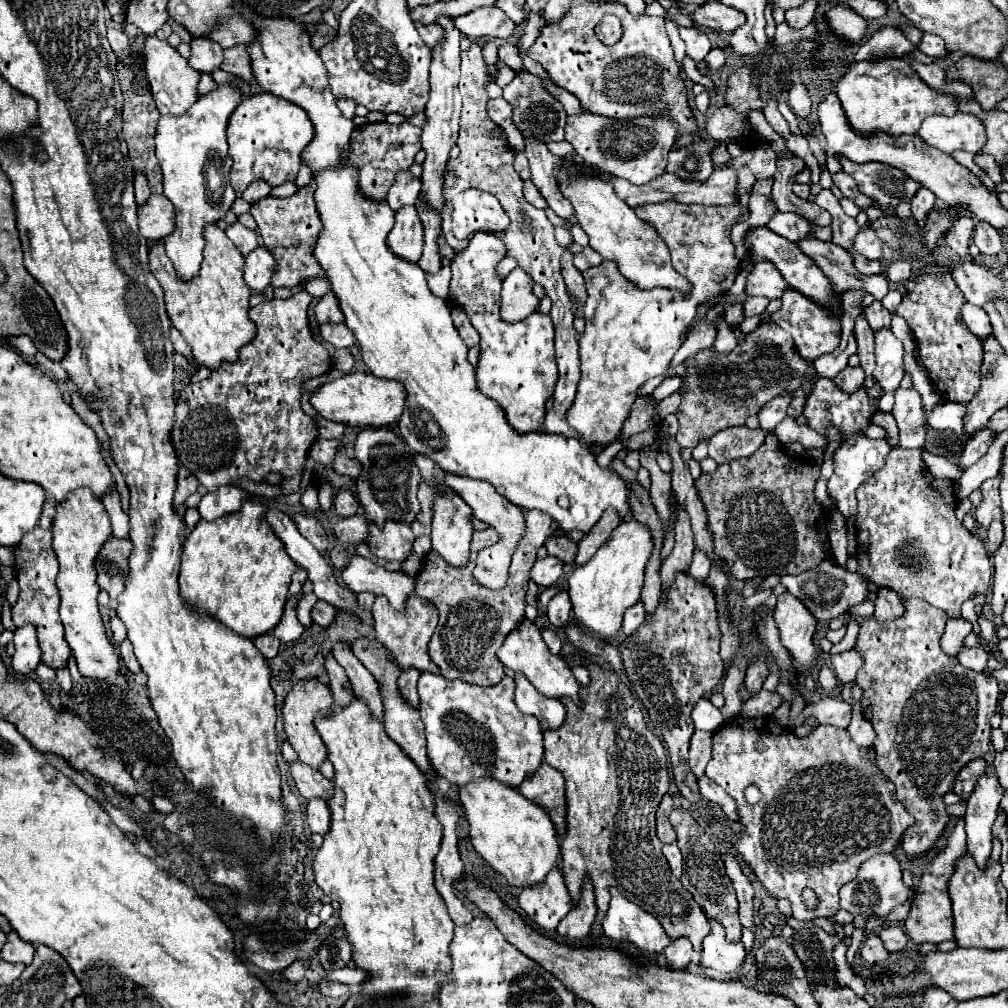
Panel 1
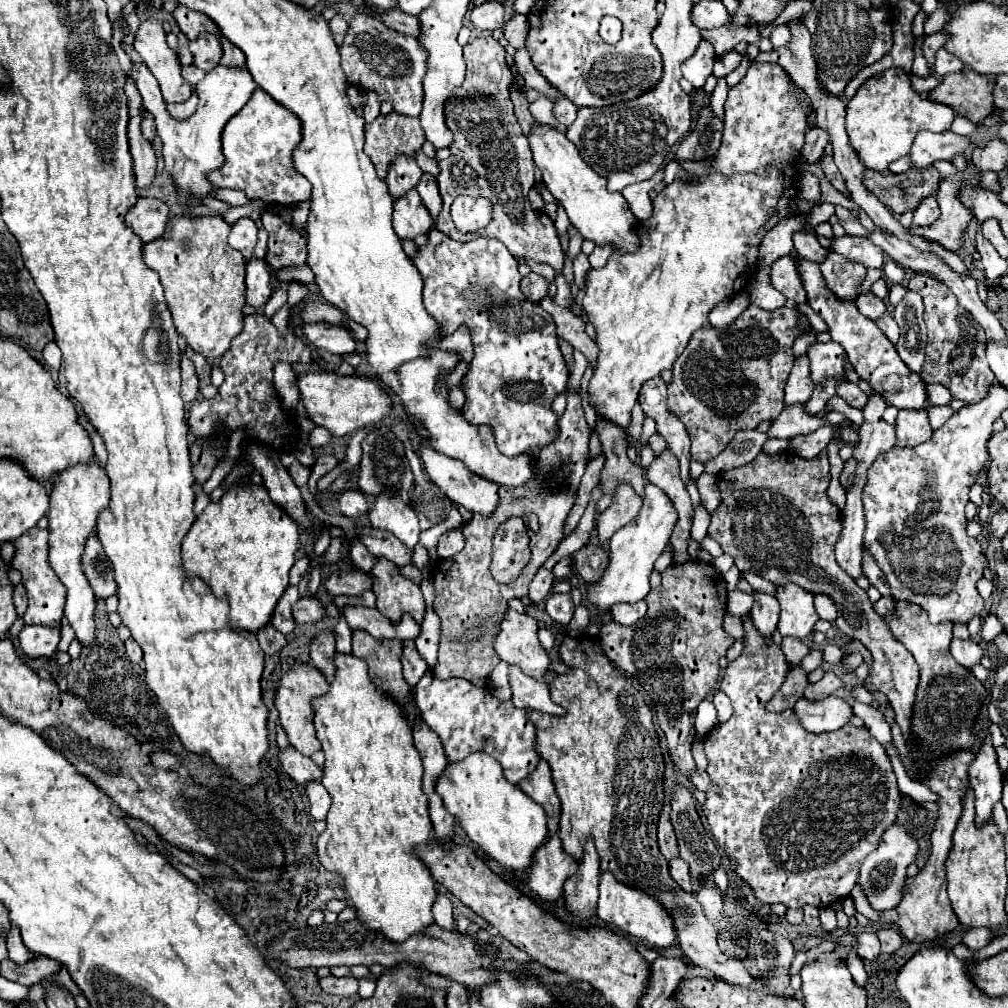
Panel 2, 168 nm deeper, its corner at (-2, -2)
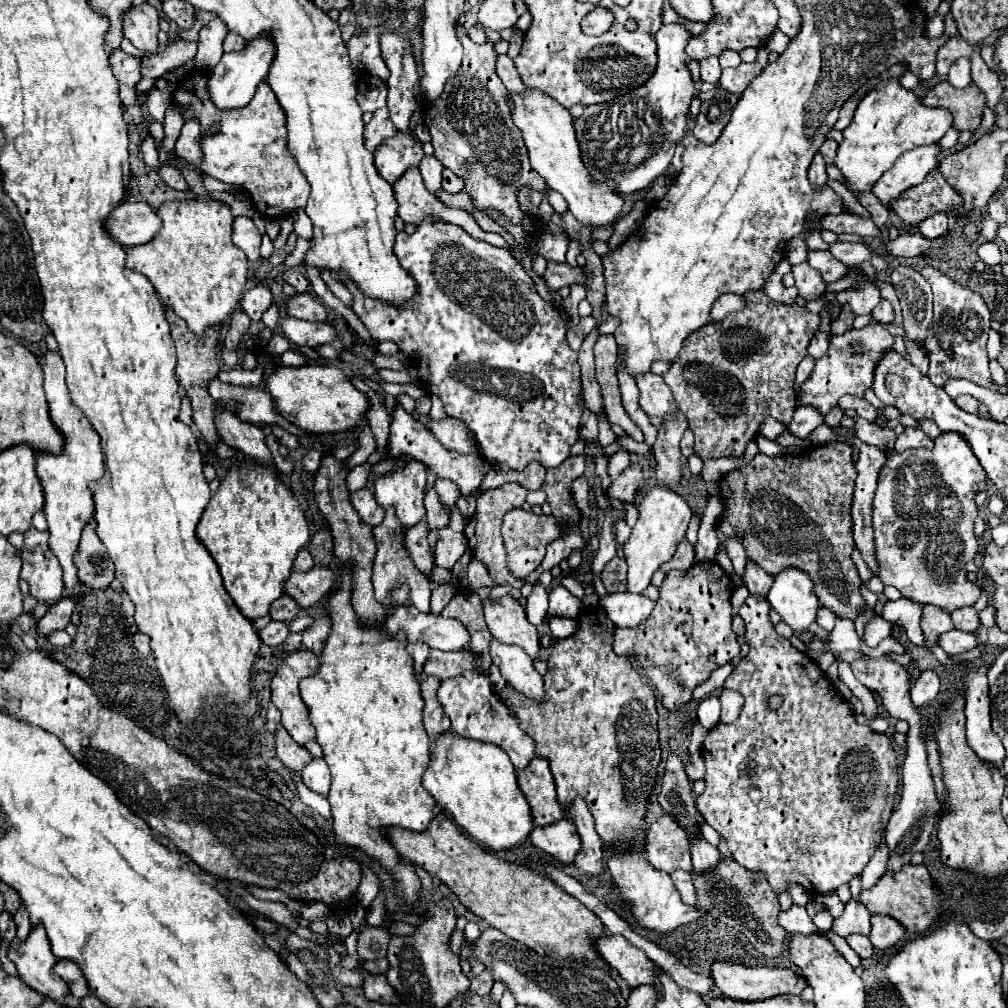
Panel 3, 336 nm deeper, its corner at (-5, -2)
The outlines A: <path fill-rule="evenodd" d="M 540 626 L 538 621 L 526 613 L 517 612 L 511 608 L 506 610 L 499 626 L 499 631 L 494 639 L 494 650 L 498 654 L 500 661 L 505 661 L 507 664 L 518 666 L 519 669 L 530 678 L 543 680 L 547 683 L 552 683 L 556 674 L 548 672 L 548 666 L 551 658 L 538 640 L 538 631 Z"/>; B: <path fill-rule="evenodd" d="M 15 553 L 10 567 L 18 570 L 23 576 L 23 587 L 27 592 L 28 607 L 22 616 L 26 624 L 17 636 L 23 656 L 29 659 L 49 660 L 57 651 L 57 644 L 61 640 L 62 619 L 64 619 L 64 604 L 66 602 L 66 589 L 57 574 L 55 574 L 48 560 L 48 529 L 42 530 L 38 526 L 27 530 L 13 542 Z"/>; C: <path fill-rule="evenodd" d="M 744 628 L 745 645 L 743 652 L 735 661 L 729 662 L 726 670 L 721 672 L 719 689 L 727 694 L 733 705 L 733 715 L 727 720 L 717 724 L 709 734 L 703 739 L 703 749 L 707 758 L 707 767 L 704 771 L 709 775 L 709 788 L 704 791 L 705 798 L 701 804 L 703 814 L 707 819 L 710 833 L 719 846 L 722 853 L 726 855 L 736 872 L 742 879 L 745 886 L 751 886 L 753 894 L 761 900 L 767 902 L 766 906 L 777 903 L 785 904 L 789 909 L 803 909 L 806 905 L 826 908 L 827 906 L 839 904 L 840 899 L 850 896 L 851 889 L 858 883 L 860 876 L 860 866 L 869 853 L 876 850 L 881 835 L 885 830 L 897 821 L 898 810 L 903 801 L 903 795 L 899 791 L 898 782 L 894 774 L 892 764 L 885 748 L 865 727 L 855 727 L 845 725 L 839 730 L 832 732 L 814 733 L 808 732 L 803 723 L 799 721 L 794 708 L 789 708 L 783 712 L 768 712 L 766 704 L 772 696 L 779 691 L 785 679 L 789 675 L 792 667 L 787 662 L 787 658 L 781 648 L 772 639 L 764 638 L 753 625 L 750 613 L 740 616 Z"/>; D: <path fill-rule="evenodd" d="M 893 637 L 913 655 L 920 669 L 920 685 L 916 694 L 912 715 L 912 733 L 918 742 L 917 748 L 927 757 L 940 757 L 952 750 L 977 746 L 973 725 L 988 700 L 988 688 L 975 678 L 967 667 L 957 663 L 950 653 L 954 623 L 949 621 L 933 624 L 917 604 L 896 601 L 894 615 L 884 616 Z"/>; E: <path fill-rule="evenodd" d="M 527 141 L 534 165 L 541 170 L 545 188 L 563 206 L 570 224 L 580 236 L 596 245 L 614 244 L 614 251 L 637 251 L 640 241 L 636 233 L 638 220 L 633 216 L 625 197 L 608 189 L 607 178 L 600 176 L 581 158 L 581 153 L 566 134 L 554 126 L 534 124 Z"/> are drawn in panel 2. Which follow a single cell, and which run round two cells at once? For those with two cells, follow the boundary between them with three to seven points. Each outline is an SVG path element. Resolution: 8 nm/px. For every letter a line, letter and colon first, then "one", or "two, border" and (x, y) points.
A: one
B: two, border (26, 625), (36, 623), (59, 627)
C: one
D: one
E: one

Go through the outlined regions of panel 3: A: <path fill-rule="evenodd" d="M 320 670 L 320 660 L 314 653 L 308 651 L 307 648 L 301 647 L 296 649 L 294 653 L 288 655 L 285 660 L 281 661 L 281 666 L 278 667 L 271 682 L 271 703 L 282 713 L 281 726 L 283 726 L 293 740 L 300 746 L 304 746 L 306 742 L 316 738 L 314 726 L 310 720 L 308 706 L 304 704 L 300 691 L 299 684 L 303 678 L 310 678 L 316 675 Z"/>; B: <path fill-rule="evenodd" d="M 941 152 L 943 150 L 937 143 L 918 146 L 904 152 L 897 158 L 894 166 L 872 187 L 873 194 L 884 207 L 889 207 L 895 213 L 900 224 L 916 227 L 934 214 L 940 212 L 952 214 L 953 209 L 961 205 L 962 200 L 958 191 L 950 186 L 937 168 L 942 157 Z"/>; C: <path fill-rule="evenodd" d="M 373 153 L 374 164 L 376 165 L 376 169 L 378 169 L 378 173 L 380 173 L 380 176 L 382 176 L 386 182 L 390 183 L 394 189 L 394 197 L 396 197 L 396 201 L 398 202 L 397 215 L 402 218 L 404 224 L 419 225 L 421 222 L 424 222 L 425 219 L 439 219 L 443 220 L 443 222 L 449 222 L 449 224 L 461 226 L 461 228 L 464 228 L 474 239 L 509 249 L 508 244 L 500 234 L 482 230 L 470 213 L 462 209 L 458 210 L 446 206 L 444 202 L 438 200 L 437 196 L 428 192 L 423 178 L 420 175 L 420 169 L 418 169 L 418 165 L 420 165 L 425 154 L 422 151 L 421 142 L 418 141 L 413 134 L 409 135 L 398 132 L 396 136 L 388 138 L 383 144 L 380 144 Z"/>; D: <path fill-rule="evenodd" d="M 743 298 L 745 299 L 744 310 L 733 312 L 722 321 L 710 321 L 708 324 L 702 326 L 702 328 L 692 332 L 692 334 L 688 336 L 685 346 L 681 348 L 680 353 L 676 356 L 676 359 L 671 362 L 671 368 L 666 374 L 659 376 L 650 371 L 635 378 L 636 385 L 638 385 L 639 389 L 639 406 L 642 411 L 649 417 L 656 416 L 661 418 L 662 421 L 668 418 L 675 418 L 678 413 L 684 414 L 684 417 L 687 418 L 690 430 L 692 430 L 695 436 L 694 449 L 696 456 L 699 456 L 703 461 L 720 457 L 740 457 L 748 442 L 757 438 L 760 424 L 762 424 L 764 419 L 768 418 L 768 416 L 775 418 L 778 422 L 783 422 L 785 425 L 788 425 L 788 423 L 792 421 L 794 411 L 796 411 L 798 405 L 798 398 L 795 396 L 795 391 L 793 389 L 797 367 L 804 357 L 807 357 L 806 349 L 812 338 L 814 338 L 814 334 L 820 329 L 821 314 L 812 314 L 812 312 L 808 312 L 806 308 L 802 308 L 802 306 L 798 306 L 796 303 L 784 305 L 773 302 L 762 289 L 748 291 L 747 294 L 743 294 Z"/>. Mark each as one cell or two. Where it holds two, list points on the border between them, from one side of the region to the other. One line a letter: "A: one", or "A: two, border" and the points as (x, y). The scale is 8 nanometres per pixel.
A: one
B: two, border (936, 168), (933, 168), (918, 184), (906, 189), (894, 198), (888, 204), (889, 206)
C: two, border (417, 167), (410, 167), (393, 185)
D: two, border (663, 376), (662, 379), (671, 392), (679, 412)

